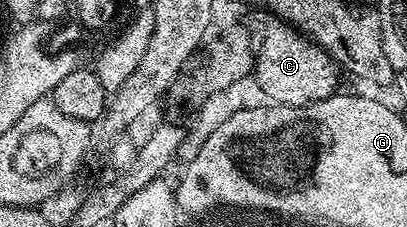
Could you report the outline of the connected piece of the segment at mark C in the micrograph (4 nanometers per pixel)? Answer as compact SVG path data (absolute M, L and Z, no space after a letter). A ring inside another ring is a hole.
M281 20L267 22L263 31L264 40L261 64L252 69L252 75L258 80L267 102L275 105L307 105L325 97L331 97L339 88L338 62L315 45L309 37L301 35L293 25Z

